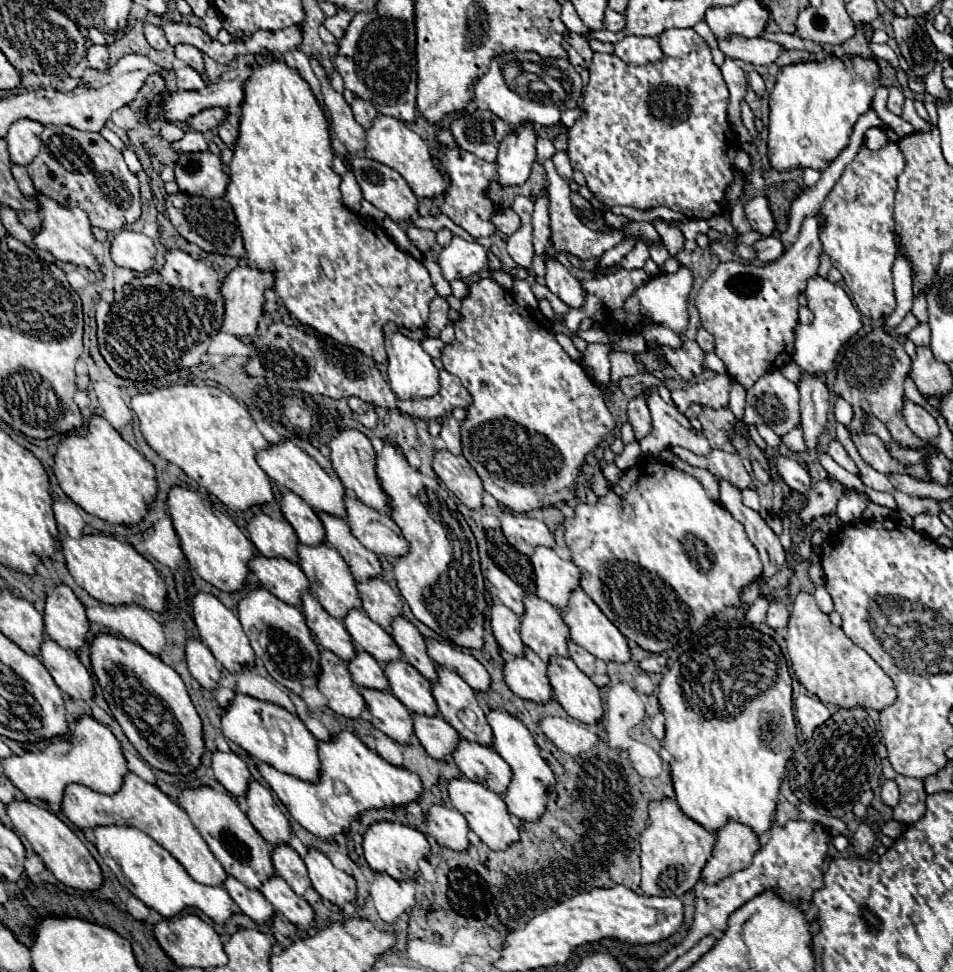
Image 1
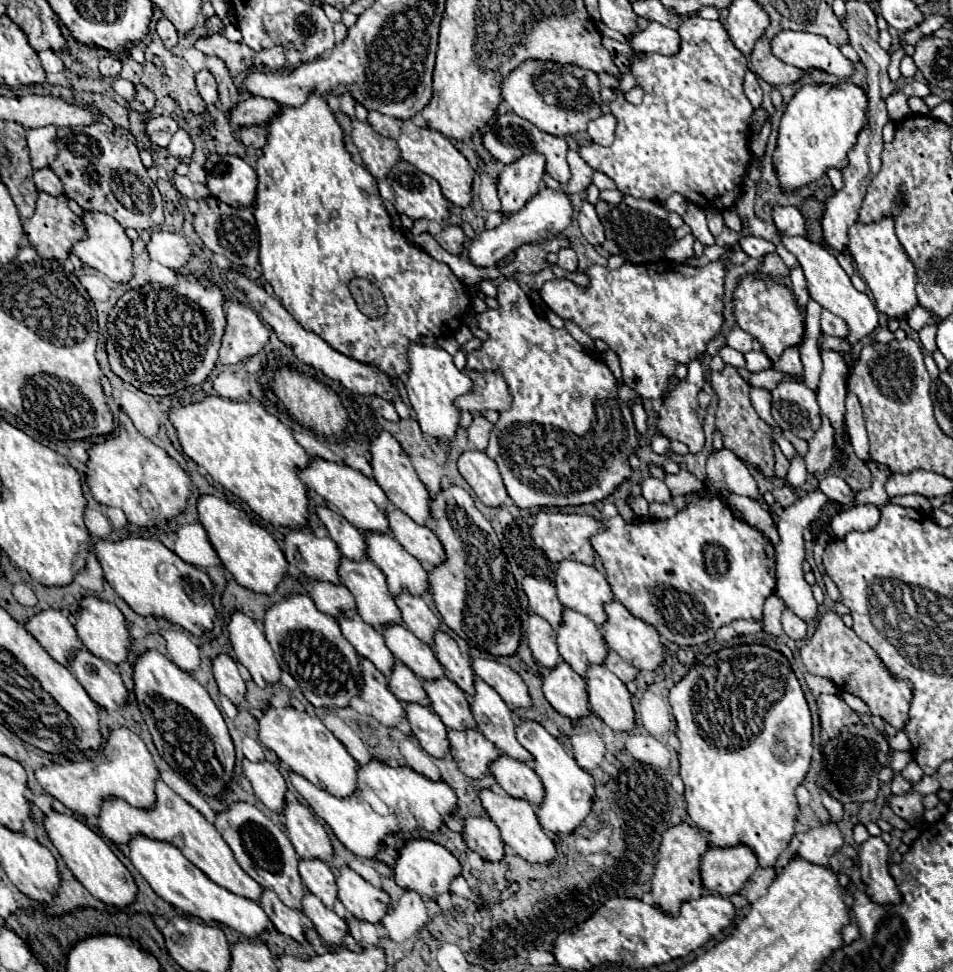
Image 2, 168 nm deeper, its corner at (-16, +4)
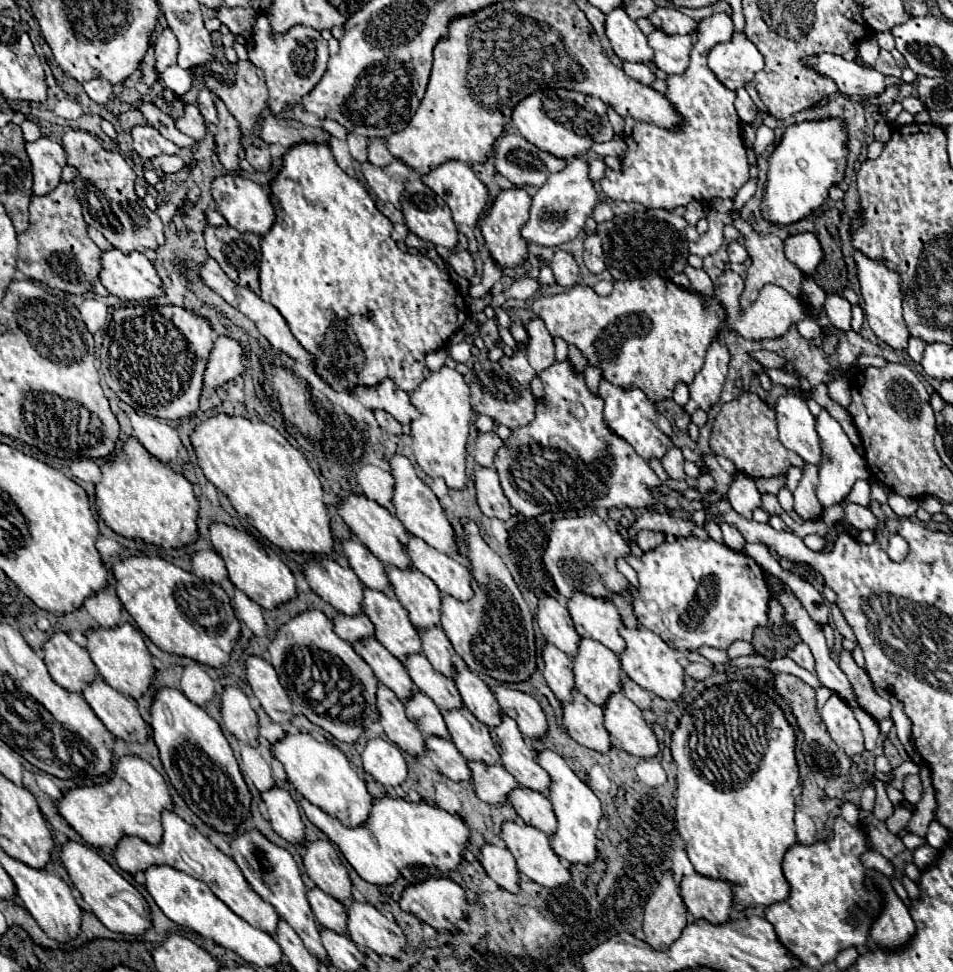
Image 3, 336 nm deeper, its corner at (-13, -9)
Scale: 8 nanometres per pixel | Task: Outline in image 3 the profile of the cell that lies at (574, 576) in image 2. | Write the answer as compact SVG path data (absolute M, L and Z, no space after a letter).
M577 591L567 601L567 607L581 637L599 641L617 655L625 651L625 641L619 635L619 627L623 625L623 621L611 601L595 599Z

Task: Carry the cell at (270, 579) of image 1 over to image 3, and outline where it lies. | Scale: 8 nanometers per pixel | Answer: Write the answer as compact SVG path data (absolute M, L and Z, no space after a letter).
M339 615L333 619L333 625L335 625L335 633L349 643L357 643L367 637L373 637L373 623L369 623L367 615L357 615L357 617Z

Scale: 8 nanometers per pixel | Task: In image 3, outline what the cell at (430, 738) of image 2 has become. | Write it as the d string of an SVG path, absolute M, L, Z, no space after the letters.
M429 737L425 741L427 757L433 759L433 763L441 769L445 777L457 783L471 781L471 771L467 765L467 759L457 751L457 747L449 739L441 737Z

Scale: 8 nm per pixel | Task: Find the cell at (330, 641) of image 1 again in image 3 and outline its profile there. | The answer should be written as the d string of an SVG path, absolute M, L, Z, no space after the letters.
M369 637L365 641L357 641L357 643L353 643L353 647L369 663L375 677L383 685L387 685L401 701L411 699L411 695L415 693L415 685L411 681L407 669L375 637Z

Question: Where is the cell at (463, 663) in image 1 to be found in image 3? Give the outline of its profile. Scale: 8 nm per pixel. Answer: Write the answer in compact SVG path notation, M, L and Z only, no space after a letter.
M499 685L493 689L501 709L505 715L513 717L521 729L521 733L529 739L541 741L547 731L547 719L541 711L541 705L531 697L507 685Z

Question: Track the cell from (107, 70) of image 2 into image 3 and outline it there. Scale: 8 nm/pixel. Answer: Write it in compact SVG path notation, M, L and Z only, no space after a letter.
M93 79L93 81L87 81L87 83L83 85L83 89L85 89L85 93L91 97L91 101L95 101L95 103L99 103L99 105L107 103L107 101L111 99L111 95L113 95L111 83L105 81L105 79Z

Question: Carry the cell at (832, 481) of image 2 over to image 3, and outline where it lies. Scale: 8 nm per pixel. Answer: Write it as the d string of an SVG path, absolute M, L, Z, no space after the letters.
M845 503L843 505L845 509L845 519L857 527L859 531L863 529L869 529L869 531L877 531L881 527L879 519L867 509L867 507L861 507L861 505L855 505L855 503Z

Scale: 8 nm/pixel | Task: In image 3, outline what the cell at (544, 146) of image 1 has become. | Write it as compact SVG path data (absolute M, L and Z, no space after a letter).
M503 135L495 147L495 169L517 187L541 187L551 173L565 169L565 161L537 149L521 135Z

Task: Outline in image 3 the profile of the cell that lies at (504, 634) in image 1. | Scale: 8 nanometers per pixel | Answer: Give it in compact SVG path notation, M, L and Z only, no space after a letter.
M545 645L543 661L545 661L543 675L545 675L551 691L557 695L557 699L561 703L571 703L573 701L571 691L575 689L573 661L563 651L559 651L555 645Z

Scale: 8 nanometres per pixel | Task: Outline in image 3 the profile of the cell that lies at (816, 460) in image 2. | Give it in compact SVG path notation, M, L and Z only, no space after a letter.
M805 465L803 479L801 479L799 487L793 493L793 497L795 497L795 513L803 521L817 521L823 515L821 507L817 507L817 495L815 495L817 471L819 469L815 465Z

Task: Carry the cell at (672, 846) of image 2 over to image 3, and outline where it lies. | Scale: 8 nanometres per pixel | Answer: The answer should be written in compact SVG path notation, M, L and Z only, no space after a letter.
M667 871L645 905L645 943L657 951L667 951L671 943L681 937L681 931L689 923L687 917L687 909L679 895L679 885Z

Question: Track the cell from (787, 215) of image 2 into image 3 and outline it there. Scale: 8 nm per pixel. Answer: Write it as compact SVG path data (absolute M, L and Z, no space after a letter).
M799 233L785 239L785 255L805 275L811 275L815 267L823 261L823 249L813 233Z

